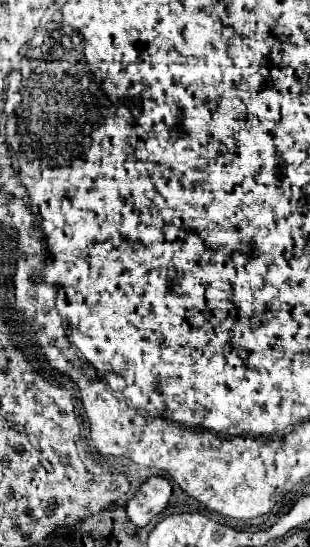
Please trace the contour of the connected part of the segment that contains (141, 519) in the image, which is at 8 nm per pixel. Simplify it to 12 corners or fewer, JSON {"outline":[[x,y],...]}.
{"outline":[[148,478],[126,504],[128,518],[146,526],[166,508],[170,482]]}

